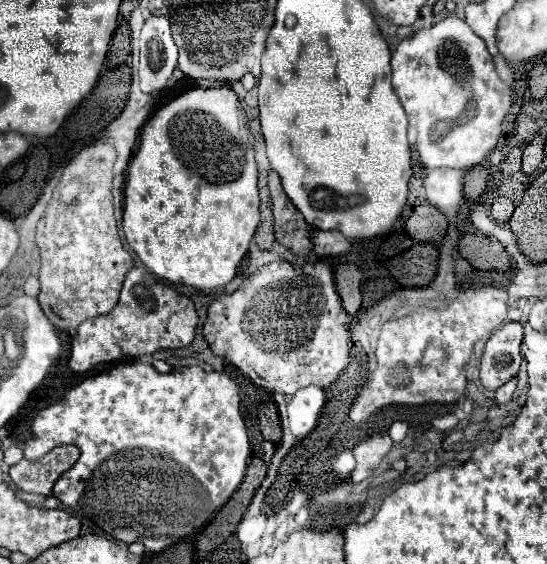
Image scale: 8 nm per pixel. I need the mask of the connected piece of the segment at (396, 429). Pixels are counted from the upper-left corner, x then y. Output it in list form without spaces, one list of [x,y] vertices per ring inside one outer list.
[[[394,422],[388,430],[388,436],[392,438],[392,442],[402,442],[408,436],[408,424],[406,422]]]

